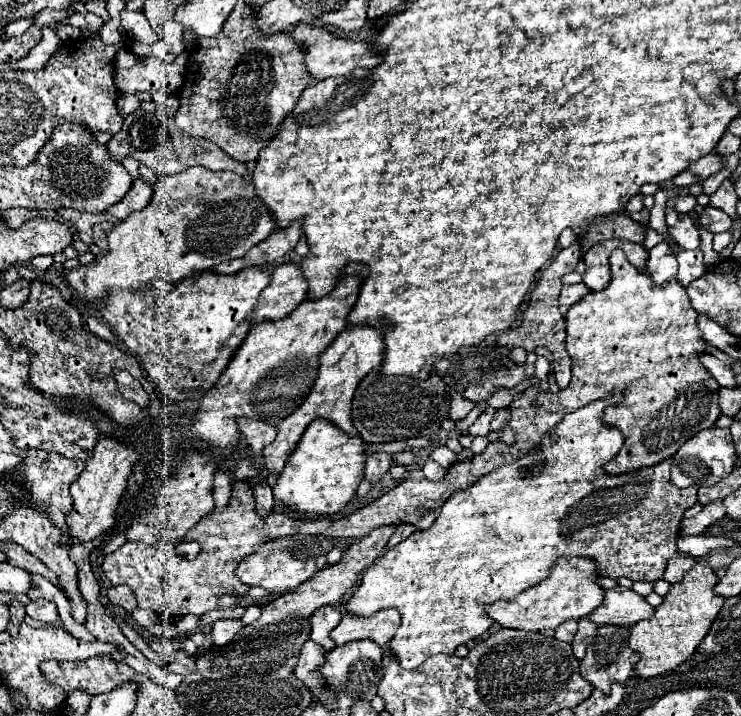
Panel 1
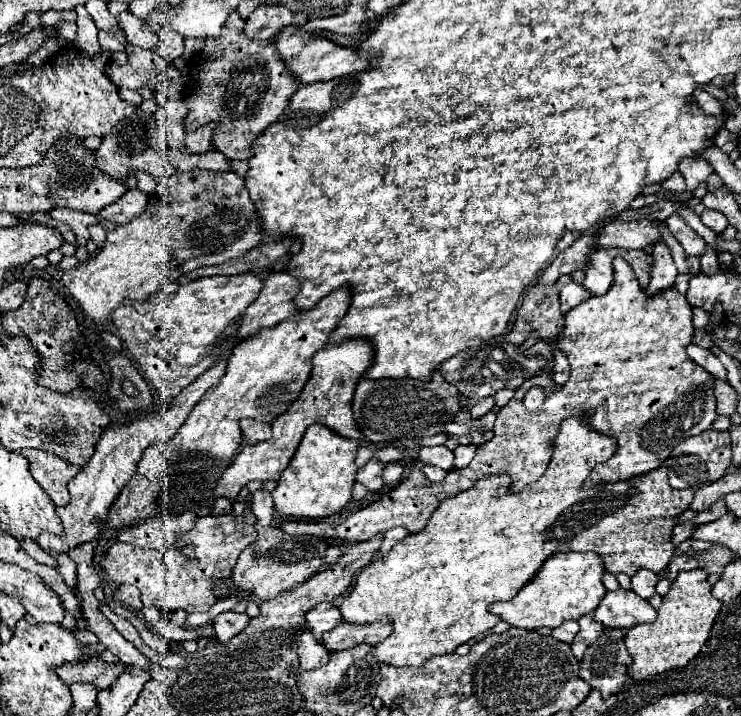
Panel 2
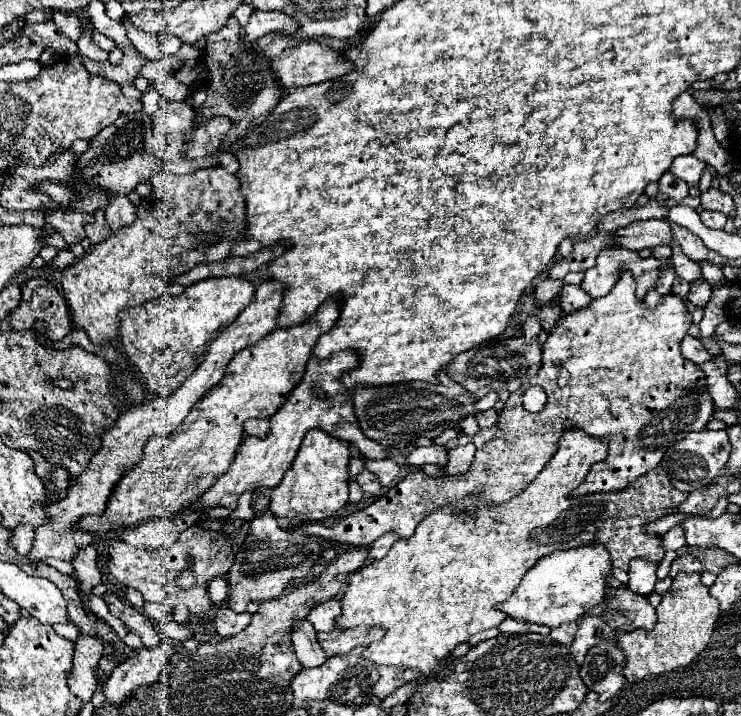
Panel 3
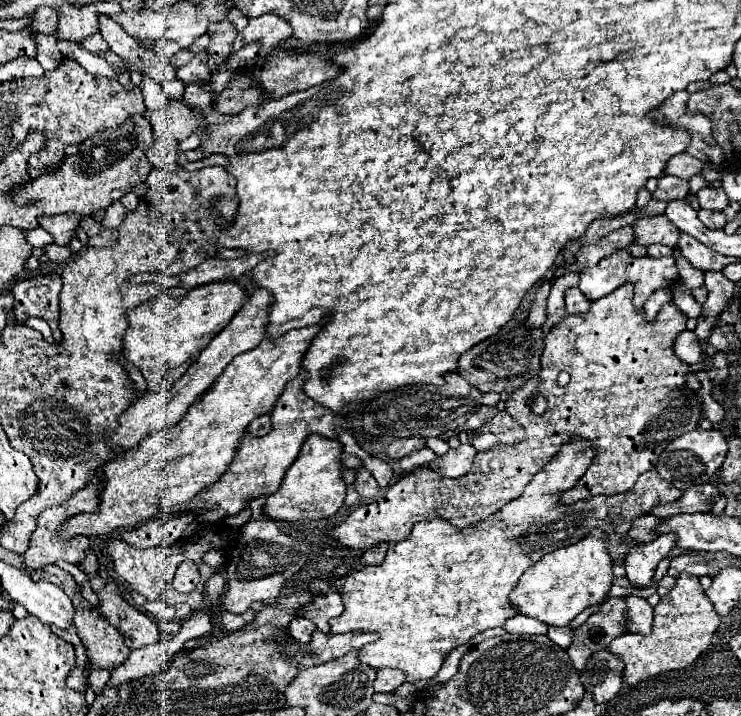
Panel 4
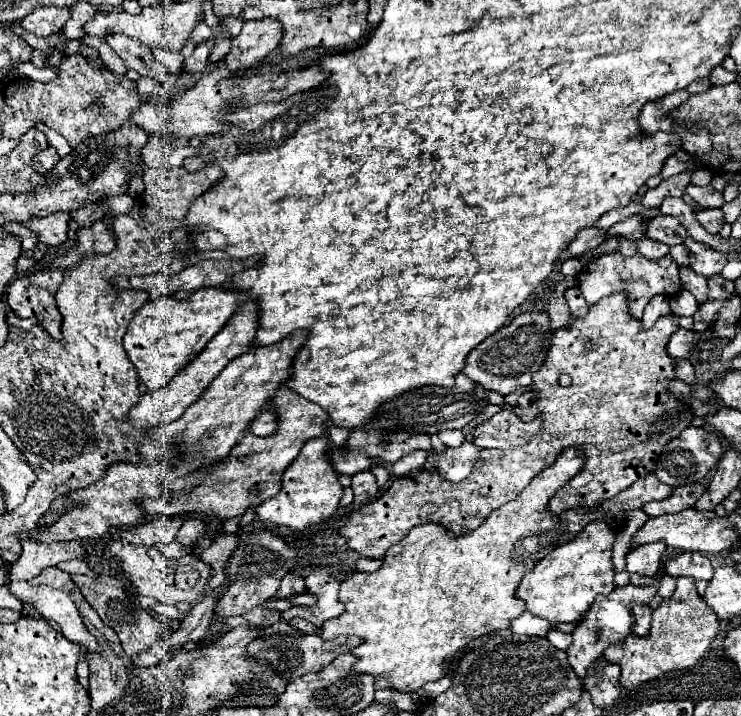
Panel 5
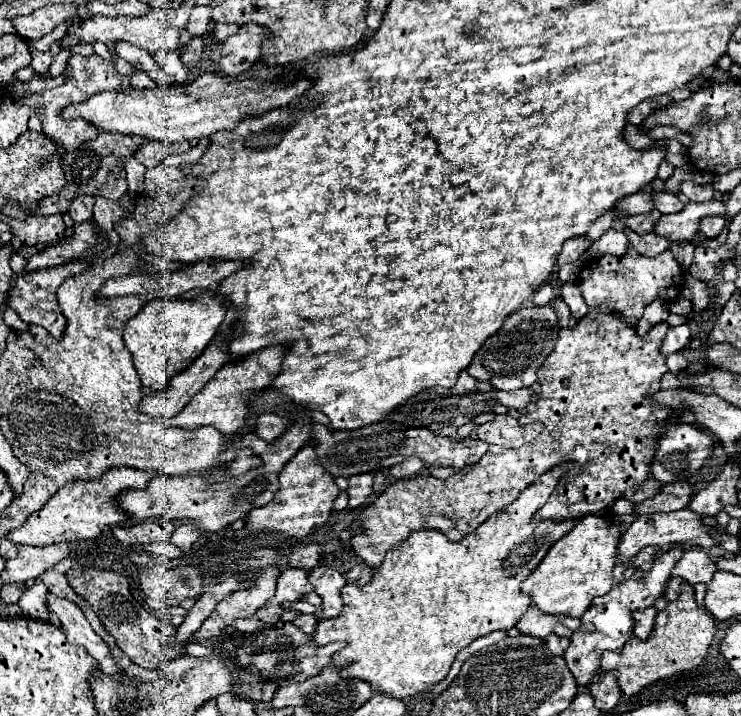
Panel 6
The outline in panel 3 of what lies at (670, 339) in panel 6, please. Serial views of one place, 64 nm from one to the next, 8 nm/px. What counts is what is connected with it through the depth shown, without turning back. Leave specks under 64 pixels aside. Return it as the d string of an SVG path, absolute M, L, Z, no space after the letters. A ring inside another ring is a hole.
M686 336L686 338L682 340L680 348L682 348L682 354L684 354L690 362L694 362L694 364L698 364L698 366L714 358L714 356L702 346L702 342L700 342L700 340L694 340L692 336Z

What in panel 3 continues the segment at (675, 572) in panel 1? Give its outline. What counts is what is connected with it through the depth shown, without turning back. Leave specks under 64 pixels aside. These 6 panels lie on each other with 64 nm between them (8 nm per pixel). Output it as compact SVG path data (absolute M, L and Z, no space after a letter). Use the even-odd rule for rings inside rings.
M678 556L678 558L672 562L670 576L674 578L680 570L682 570L682 572L702 572L702 564L700 564L694 556Z

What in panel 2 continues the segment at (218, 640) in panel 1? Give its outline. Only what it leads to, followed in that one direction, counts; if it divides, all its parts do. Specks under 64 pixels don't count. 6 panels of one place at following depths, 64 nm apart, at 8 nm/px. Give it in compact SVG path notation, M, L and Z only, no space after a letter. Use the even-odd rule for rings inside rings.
M222 612L214 618L214 632L218 642L228 642L230 638L234 638L238 632L242 632L248 624L248 616L246 614L236 614L236 612Z

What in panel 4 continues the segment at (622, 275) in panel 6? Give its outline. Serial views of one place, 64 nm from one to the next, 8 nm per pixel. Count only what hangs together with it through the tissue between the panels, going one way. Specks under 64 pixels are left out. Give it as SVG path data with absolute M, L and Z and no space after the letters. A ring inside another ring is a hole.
M612 254L612 256L606 256L602 258L594 268L586 268L584 272L580 272L580 290L586 294L588 300L596 300L596 298L602 298L606 294L610 294L612 290L616 290L620 284L624 284L626 280L630 280L634 284L634 290L636 290L636 298L634 298L634 306L638 310L642 310L646 298L660 290L660 288L670 288L678 278L678 272L676 272L676 260L672 256L666 256L666 258L620 258L620 254Z

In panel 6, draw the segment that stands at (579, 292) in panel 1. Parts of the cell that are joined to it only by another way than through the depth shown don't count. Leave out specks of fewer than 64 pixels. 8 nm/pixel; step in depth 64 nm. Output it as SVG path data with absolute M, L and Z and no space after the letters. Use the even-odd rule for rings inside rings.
M570 282L564 284L562 290L560 290L560 294L562 294L564 302L568 304L568 308L570 308L570 312L572 312L574 318L580 320L580 318L584 318L588 314L588 306L586 306L586 302L582 298L582 292L580 292L580 288L576 284L570 284Z

